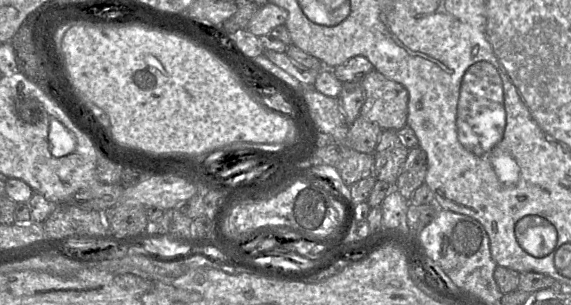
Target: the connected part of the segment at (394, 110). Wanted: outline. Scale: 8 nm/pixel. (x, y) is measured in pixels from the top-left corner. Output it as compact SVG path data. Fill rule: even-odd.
M376 70L362 80L365 100L360 115L381 130L398 131L407 125L408 91Z

